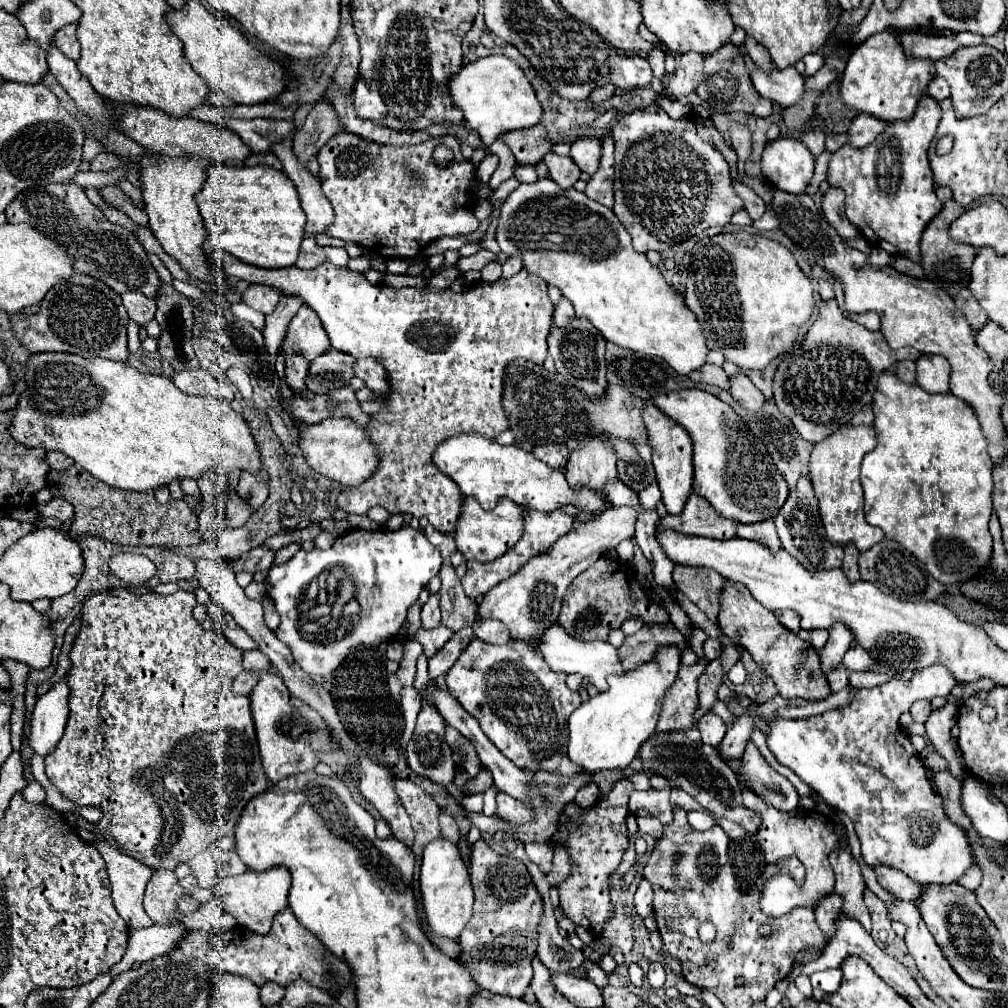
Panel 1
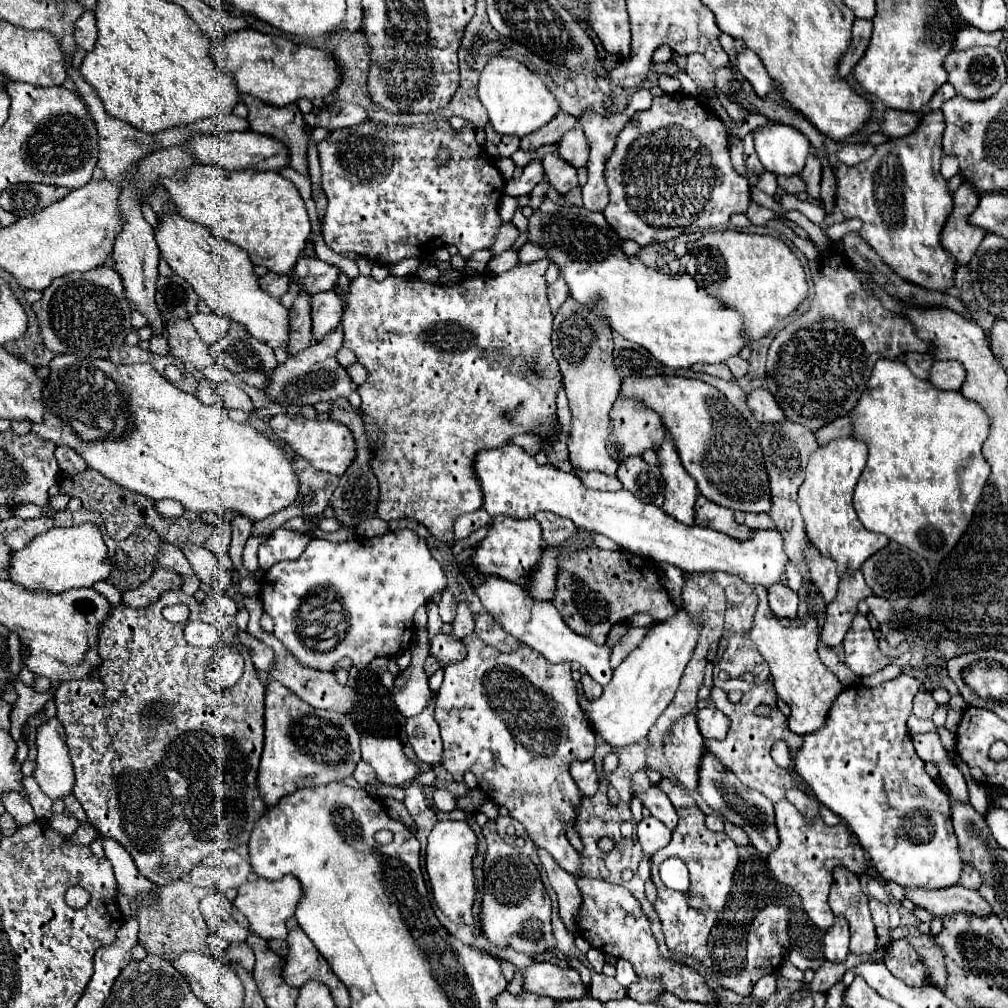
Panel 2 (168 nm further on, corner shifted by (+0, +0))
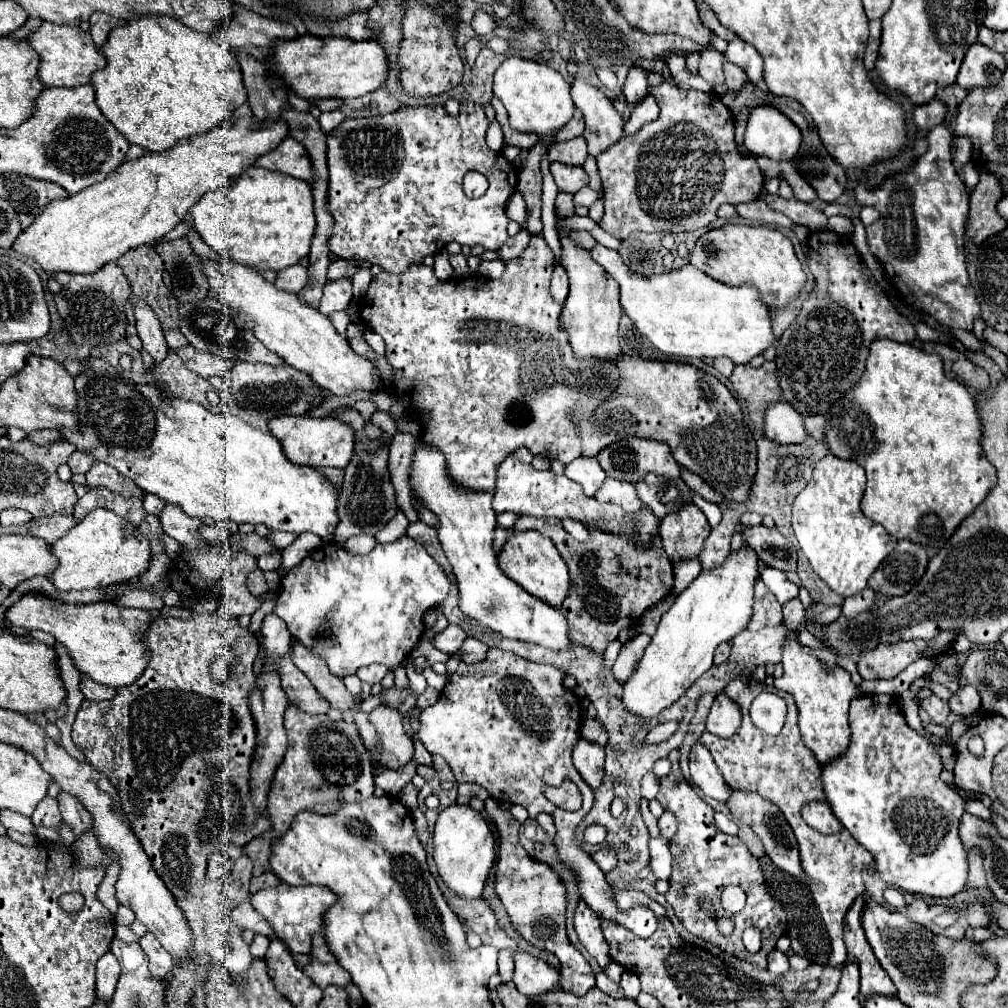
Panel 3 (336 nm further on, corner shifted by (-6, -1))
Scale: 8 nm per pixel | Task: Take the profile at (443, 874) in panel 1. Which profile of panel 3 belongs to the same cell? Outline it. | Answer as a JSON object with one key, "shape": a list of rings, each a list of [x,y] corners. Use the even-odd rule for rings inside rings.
{"shape":[[[451,805],[441,811],[433,831],[433,861],[447,889],[461,899],[479,899],[495,859],[495,839],[481,813],[469,805]]]}

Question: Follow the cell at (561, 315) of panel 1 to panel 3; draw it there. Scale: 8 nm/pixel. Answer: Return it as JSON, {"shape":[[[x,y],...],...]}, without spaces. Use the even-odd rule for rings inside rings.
{"shape":[[[557,265],[555,271],[553,271],[553,279],[551,279],[551,297],[553,297],[553,301],[563,305],[563,301],[567,299],[567,291],[569,291],[569,281],[567,281],[565,269],[561,265]]]}

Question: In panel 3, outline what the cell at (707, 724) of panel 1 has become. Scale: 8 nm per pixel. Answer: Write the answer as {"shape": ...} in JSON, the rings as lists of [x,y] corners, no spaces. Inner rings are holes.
{"shape":[[[719,693],[707,717],[707,731],[717,737],[729,737],[729,735],[735,735],[739,723],[741,723],[739,707],[731,703],[727,695]]]}

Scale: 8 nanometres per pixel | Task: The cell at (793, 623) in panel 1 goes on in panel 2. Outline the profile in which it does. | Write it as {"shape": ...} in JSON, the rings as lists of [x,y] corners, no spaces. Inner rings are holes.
{"shape":[[[771,586],[769,592],[769,606],[773,610],[775,616],[779,618],[795,618],[797,616],[797,604],[799,604],[799,596],[797,592],[793,592],[789,586]]]}

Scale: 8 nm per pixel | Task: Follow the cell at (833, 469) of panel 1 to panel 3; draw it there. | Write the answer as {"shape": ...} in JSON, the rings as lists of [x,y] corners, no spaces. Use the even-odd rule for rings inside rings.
{"shape":[[[827,453],[813,469],[813,477],[807,487],[793,501],[793,531],[799,541],[803,555],[813,565],[815,573],[841,597],[851,597],[867,587],[869,575],[879,567],[879,563],[895,549],[897,541],[885,529],[871,529],[875,523],[861,513],[861,497],[865,489],[865,469],[853,459],[839,459]]]}

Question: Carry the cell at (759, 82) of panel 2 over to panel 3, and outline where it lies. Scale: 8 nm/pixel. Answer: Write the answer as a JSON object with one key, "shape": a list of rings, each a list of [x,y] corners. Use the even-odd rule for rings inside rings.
{"shape":[[[733,39],[725,51],[727,61],[739,65],[747,77],[759,85],[763,81],[763,57],[757,53],[757,49],[741,39]]]}

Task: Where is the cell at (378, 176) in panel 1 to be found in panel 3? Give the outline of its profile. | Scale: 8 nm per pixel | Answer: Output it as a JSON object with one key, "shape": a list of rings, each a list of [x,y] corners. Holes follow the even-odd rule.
{"shape":[[[463,103],[455,119],[447,115],[445,107],[403,107],[385,117],[347,119],[333,129],[327,135],[329,211],[335,219],[329,237],[331,253],[349,261],[369,261],[389,273],[403,273],[413,263],[419,265],[429,253],[439,253],[451,241],[469,247],[483,245],[485,251],[497,251],[509,239],[505,205],[515,193],[517,171],[511,161],[487,147],[487,127],[489,121],[483,107]],[[469,171],[479,171],[489,179],[489,189],[483,197],[465,197],[463,177]]]}

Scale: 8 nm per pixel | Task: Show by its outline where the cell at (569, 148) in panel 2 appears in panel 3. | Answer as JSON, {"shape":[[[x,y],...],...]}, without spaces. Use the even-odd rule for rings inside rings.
{"shape":[[[575,137],[571,141],[563,141],[563,143],[553,143],[551,151],[549,151],[551,161],[559,161],[565,165],[577,165],[581,167],[589,153],[587,153],[587,143],[585,137]]]}

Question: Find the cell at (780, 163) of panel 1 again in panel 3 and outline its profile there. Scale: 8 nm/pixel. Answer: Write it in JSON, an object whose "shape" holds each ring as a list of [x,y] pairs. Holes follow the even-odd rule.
{"shape":[[[773,107],[751,109],[745,145],[757,157],[769,157],[771,161],[791,161],[801,147],[801,131],[793,121],[781,115]]]}

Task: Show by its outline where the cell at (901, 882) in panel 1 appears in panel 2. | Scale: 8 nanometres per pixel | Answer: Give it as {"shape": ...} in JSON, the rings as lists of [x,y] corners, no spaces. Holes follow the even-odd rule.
{"shape":[[[961,884],[943,888],[943,890],[905,888],[905,892],[915,906],[923,906],[933,916],[953,914],[953,912],[967,912],[975,916],[993,914],[993,910],[987,906],[979,890],[969,890],[969,888],[963,888]]]}

